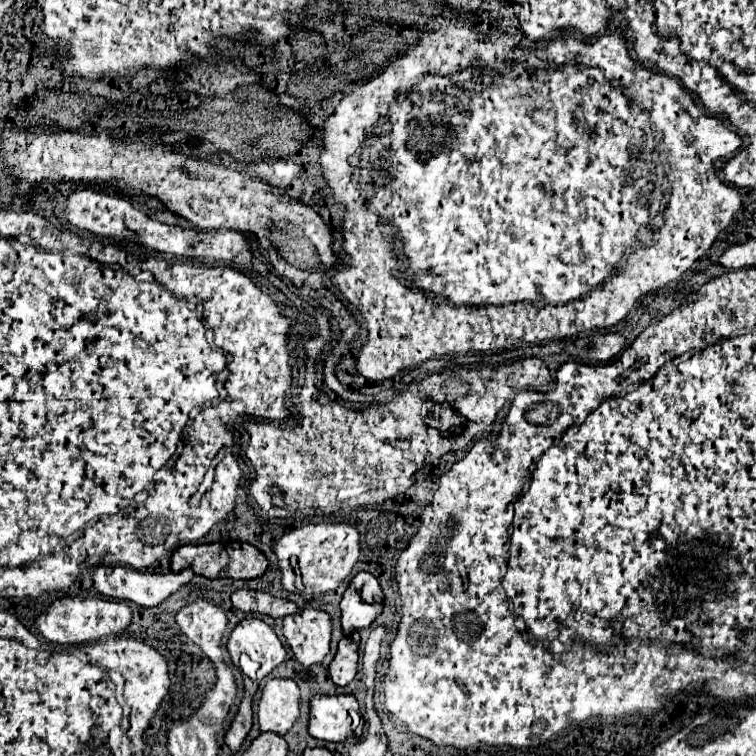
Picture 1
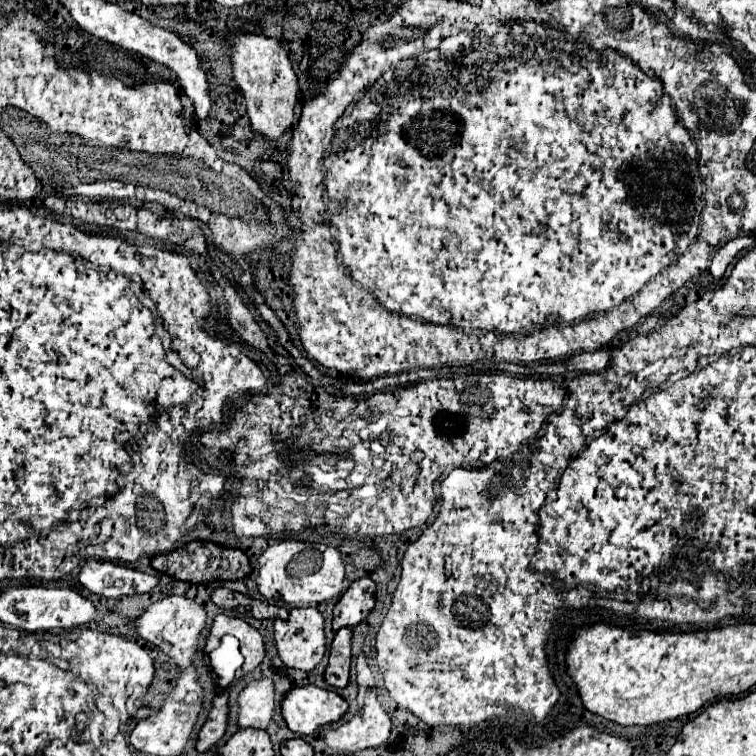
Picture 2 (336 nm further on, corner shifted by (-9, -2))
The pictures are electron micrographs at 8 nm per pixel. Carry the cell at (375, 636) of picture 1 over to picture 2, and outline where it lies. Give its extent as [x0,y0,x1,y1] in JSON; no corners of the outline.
[323,653,391,755]

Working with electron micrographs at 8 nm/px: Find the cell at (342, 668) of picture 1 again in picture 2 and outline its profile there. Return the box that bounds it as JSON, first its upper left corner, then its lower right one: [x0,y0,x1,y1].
[325,629,351,687]

